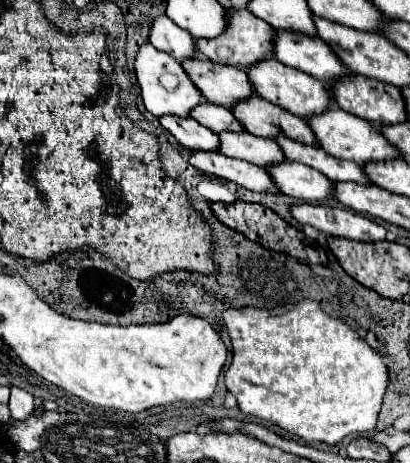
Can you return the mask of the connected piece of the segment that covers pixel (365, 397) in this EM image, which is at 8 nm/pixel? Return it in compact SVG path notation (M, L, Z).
M313 300L293 304L281 314L259 308L225 310L223 320L233 344L233 360L225 372L225 386L237 398L241 412L273 422L307 444L325 442L335 446L349 434L375 430L381 398L389 380L387 366L345 322L325 314Z

